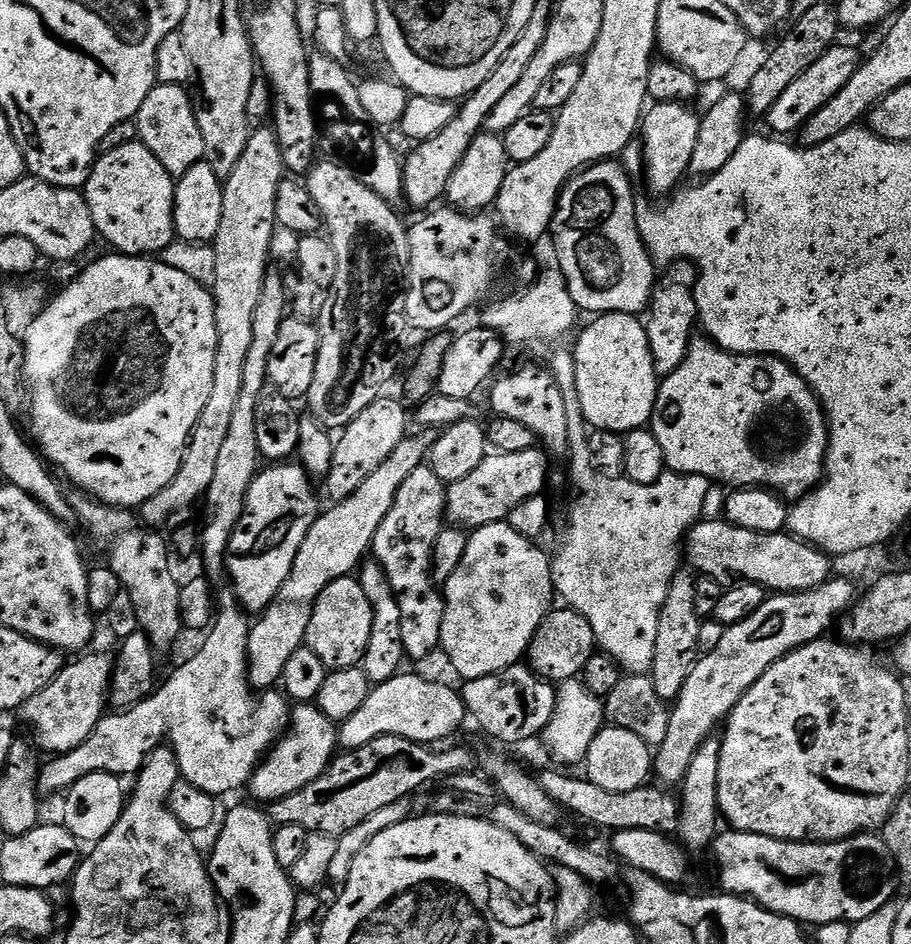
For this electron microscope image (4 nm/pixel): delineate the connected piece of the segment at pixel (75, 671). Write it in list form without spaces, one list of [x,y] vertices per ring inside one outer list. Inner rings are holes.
[[[104,652],[83,656],[76,658],[81,660],[73,664],[72,661],[65,663],[54,682],[50,682],[46,690],[38,690],[38,694],[18,710],[18,716],[28,723],[31,739],[41,753],[59,754],[82,746],[82,742],[90,738],[94,726],[98,726],[101,716],[105,715],[112,687],[113,657]]]

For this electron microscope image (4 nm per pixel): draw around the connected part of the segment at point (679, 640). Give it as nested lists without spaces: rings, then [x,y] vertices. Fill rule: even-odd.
[[[677,571],[670,582],[666,602],[662,602],[662,614],[658,614],[658,643],[654,646],[654,662],[650,673],[654,690],[665,702],[674,702],[686,686],[686,678],[698,659],[698,632],[702,614],[696,605],[698,595],[698,576],[695,571]]]

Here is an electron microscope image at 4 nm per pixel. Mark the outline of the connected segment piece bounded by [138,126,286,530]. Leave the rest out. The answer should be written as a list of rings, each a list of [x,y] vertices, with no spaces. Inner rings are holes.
[[[260,126],[255,129],[249,135],[246,142],[246,150],[242,150],[242,158],[238,158],[238,166],[234,166],[232,173],[223,181],[224,193],[222,194],[222,222],[218,225],[218,234],[212,244],[212,249],[216,257],[214,258],[214,278],[210,282],[210,291],[212,293],[212,300],[216,303],[216,325],[218,326],[218,346],[216,347],[216,353],[214,354],[214,390],[210,390],[210,399],[206,401],[206,407],[202,410],[202,414],[198,414],[198,422],[194,426],[192,431],[192,437],[188,439],[188,448],[184,452],[182,458],[182,466],[178,466],[178,474],[174,474],[174,478],[170,482],[170,486],[166,486],[162,490],[158,490],[158,494],[154,494],[154,498],[150,498],[145,504],[141,504],[138,509],[138,516],[141,521],[149,529],[160,530],[163,529],[163,524],[168,524],[175,518],[179,512],[187,510],[191,504],[196,504],[207,497],[210,490],[210,482],[214,479],[214,473],[218,467],[218,453],[222,450],[224,441],[226,439],[226,433],[230,430],[230,418],[234,418],[234,406],[238,403],[238,393],[242,390],[242,369],[246,366],[246,354],[250,351],[250,342],[254,342],[254,310],[258,307],[258,298],[262,298],[262,286],[264,285],[264,279],[266,274],[270,270],[270,264],[268,264],[268,255],[272,252],[272,235],[278,232],[278,225],[276,222],[276,199],[278,198],[278,186],[286,178],[286,169],[284,167],[284,159],[282,158],[282,150],[280,149],[280,143],[276,137],[275,131],[268,126]]]

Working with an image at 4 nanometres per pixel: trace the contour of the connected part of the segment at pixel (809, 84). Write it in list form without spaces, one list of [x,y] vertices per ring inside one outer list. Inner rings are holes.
[[[837,42],[831,48],[827,48],[822,54],[822,58],[818,58],[818,62],[814,62],[814,66],[810,66],[810,70],[806,70],[802,74],[798,74],[798,78],[794,78],[794,82],[790,82],[790,86],[786,86],[786,90],[782,93],[782,98],[778,98],[778,102],[774,102],[774,106],[770,106],[770,110],[766,114],[766,121],[773,128],[775,135],[780,138],[788,138],[788,135],[799,133],[810,117],[818,110],[822,110],[822,106],[826,106],[830,102],[830,98],[834,98],[834,94],[838,94],[838,90],[842,90],[842,86],[846,86],[846,82],[850,82],[850,78],[854,78],[854,74],[860,68],[862,63],[862,55],[856,48],[851,48],[848,44]]]

